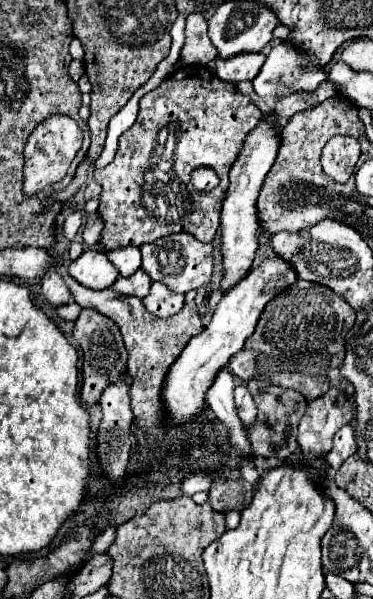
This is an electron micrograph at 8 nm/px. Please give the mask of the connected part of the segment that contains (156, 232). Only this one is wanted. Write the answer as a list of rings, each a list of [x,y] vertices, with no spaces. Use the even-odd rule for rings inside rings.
[[[183,66],[171,72],[159,88],[139,100],[139,116],[135,124],[121,134],[113,162],[109,162],[105,168],[95,168],[93,172],[93,180],[103,188],[99,196],[99,216],[103,220],[99,242],[103,248],[111,252],[127,246],[143,246],[171,232],[189,232],[197,240],[211,244],[219,228],[223,196],[229,188],[229,168],[237,158],[245,136],[259,120],[259,108],[247,96],[239,94],[233,84],[219,80],[207,66]],[[197,166],[213,168],[221,180],[219,188],[199,194],[189,180],[191,170]]]

